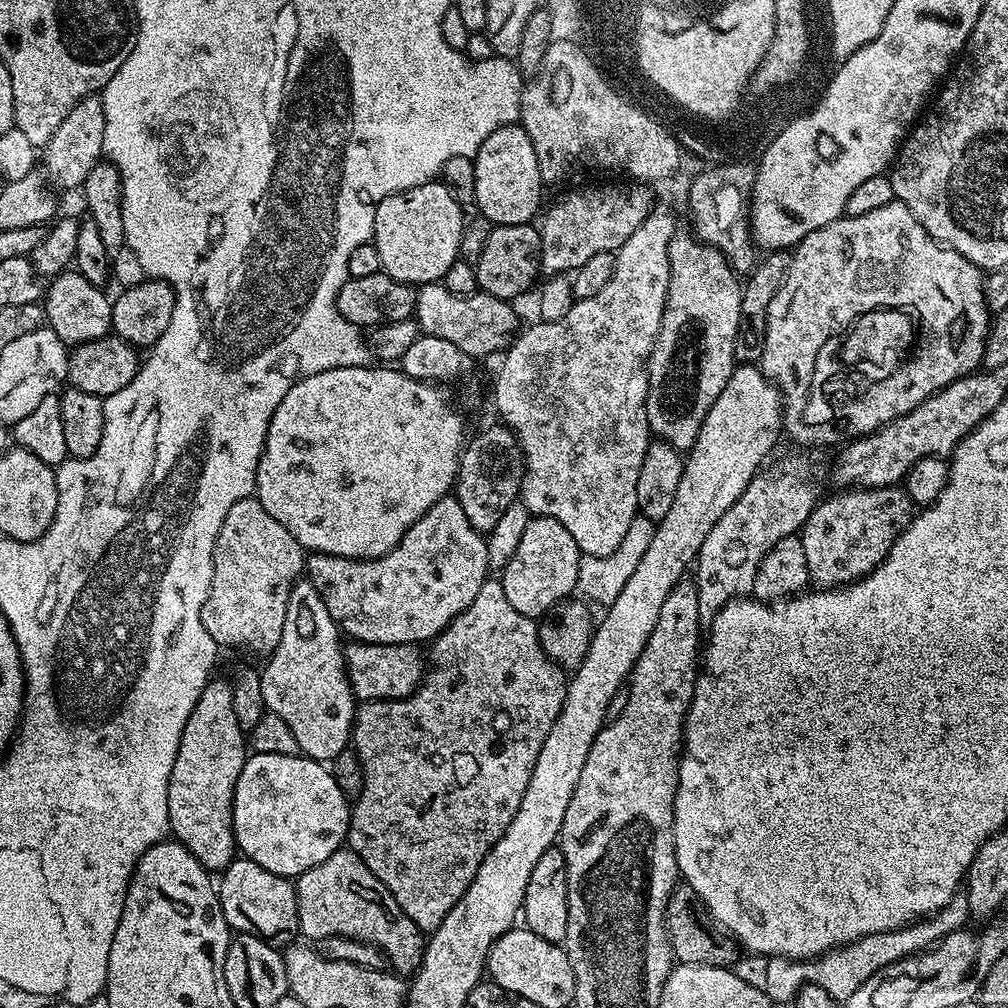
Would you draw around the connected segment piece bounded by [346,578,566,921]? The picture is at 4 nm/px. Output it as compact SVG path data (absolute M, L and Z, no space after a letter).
M495 578L485 580L482 590L478 590L478 598L474 598L466 611L449 622L447 628L431 641L430 648L430 667L420 687L412 695L404 700L369 700L357 707L356 718L352 721L350 744L362 762L364 785L362 794L355 797L350 808L346 844L354 854L358 854L358 858L362 858L370 874L374 874L374 878L378 878L378 882L382 882L386 890L394 894L398 906L407 916L433 916L439 921L446 918L446 914L454 910L458 898L466 894L468 881L474 878L474 874L478 874L482 860L494 842L502 838L506 826L510 826L514 814L520 809L522 794L526 794L526 786L530 786L534 762L538 762L538 750L542 750L542 742L546 742L546 734L550 734L550 726L554 726L564 705L566 676L560 665L544 653L537 621L526 614L518 614L518 610L510 606L503 583Z

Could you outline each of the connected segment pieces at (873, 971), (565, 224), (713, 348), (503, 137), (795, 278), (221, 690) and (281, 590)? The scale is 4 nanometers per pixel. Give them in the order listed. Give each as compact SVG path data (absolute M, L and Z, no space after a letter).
M958 894L941 912L931 918L921 919L907 928L899 928L893 932L874 932L871 936L863 936L853 944L845 944L843 948L837 948L823 958L816 958L811 962L769 959L765 963L768 965L764 968L762 989L770 1000L778 1005L786 1003L787 1000L788 1003L795 1001L800 988L811 982L818 987L824 987L834 999L843 1002L856 988L871 980L881 970L887 969L897 960L903 960L905 956L915 956L933 947L948 933L963 929L967 920L970 920L967 899Z
M633 183L632 188L615 188L604 184L601 188L584 188L581 192L568 192L561 200L556 200L543 213L539 221L540 267L548 274L568 274L588 262L594 254L616 253L642 226L642 222L654 207L652 196L645 185Z
M692 234L677 235L668 257L670 286L662 326L648 360L646 410L648 427L657 441L687 450L694 446L710 406L714 406L738 364L734 342L742 306L742 280L719 250Z
M519 123L507 124L494 130L494 134L490 134L486 142L482 142L472 165L479 215L485 216L493 226L527 224L537 219L541 211L540 188L542 189L538 154L534 154L534 142L530 142L530 134L526 134Z
M892 200L879 210L870 210L870 214L847 214L839 220L830 222L814 230L791 253L792 261L782 290L774 294L774 302L768 307L766 318L766 350L758 365L764 377L772 381L780 390L780 399L784 406L783 431L788 432L800 444L836 444L851 441L858 436L868 436L882 424L897 420L910 410L914 410L923 400L930 398L933 392L940 392L959 376L969 375L981 367L984 358L984 343L990 327L990 309L984 300L986 276L962 254L946 244L941 244L906 210L899 200Z
M209 679L202 690L194 710L184 727L184 733L174 758L174 770L170 770L168 787L168 827L171 835L198 858L203 868L223 870L232 863L237 855L236 839L232 829L232 803L238 774L246 759L246 732L240 727L238 718L232 709L232 684L229 681Z
M249 498L230 506L230 514L226 514L216 539L212 561L212 589L200 615L206 634L214 638L217 646L229 644L248 652L272 653L278 638L282 638L290 590L306 568L305 549L282 522L266 514L259 500Z

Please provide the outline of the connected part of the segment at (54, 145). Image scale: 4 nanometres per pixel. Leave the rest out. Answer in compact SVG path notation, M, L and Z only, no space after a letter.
M93 94L82 98L70 114L66 114L66 119L58 130L54 130L54 138L45 144L42 149L44 155L43 175L47 183L53 189L56 188L76 188L79 189L84 183L86 174L101 159L104 147L102 146L102 133L106 131L106 114L100 101L99 95Z

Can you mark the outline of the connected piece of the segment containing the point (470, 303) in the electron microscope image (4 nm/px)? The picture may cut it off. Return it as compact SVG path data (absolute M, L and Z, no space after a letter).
M437 282L419 285L414 319L417 329L423 335L446 338L446 342L454 342L454 346L458 346L462 354L476 358L488 356L491 352L499 353L512 343L518 332L516 312L512 307L509 301L494 298L479 290L469 296L450 294L450 290L446 290L442 282Z

